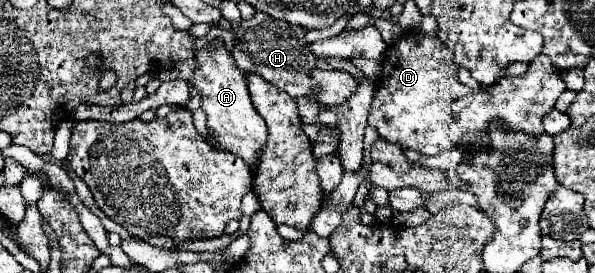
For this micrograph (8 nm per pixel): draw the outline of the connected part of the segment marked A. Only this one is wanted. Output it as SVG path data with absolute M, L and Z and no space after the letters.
M223 41L217 43L217 49L211 49L211 45L203 47L197 57L197 69L191 79L191 83L201 91L201 109L207 113L207 131L209 131L209 145L219 151L233 151L233 155L239 155L251 171L255 171L263 145L267 141L267 125L261 119L261 115L255 111L247 83L243 73L237 69L231 53L225 49Z

